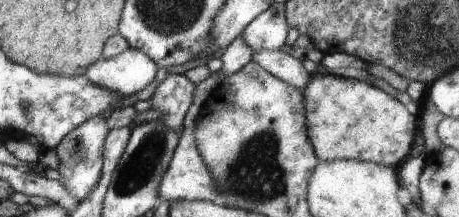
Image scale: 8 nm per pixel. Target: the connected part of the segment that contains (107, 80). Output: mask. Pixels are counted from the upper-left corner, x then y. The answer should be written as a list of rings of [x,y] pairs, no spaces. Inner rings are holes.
[[[127,47],[123,52],[105,60],[97,59],[85,68],[84,75],[93,84],[107,88],[117,96],[129,96],[149,84],[157,65],[136,48]]]

